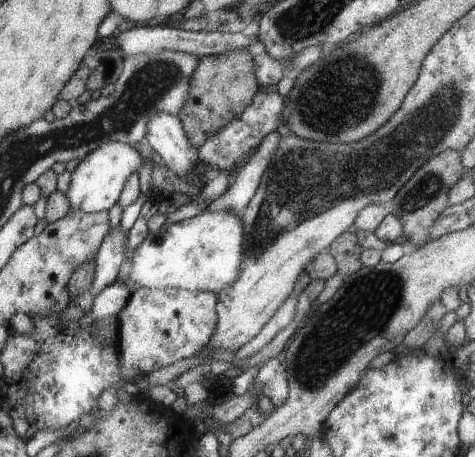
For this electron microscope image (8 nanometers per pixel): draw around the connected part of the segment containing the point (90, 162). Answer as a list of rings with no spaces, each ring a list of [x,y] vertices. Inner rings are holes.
[[[110,141],[90,151],[71,174],[67,197],[71,210],[83,210],[87,213],[108,211],[117,204],[122,189],[134,173],[138,173],[144,159],[130,143]]]

